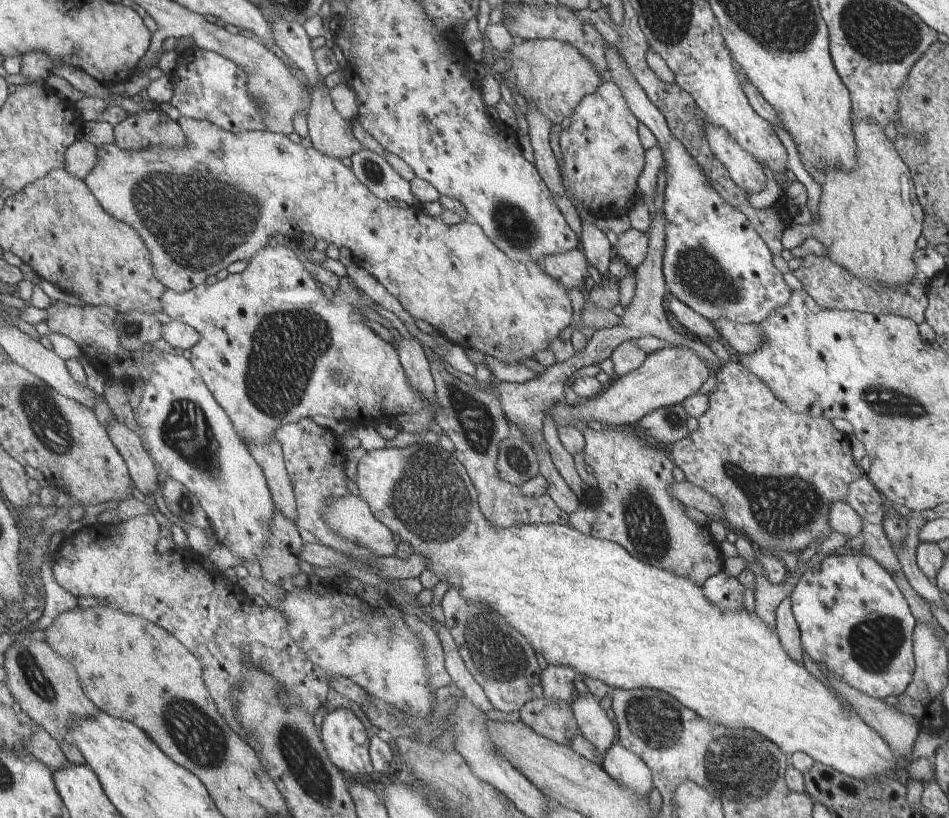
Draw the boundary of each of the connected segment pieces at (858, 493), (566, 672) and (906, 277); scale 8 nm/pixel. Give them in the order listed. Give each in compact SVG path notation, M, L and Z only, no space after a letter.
M866 474L850 484L847 502L865 522L883 524L882 514L876 514L878 508L884 508L882 496Z
M548 665L544 674L547 698L571 705L573 703L574 682L577 679L578 675L572 670L572 667Z
M856 119L853 131L857 148L856 170L825 171L826 182L817 207L818 217L810 222L806 232L823 244L827 249L827 257L832 262L840 265L858 280L894 288L910 284L914 277L918 276L914 252L923 230L925 214L915 194L912 174L894 149L894 143L886 137L878 123Z

